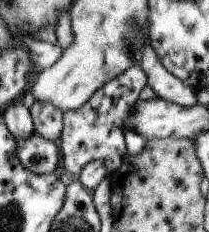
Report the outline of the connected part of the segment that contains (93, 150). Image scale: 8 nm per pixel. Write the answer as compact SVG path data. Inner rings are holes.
M132 65L121 75L104 83L90 98L76 110L63 112L60 139L60 158L67 169L78 173L86 163L100 161L108 177L120 167L126 155L125 140L120 126L131 112L131 104L147 84L146 75L140 65Z

